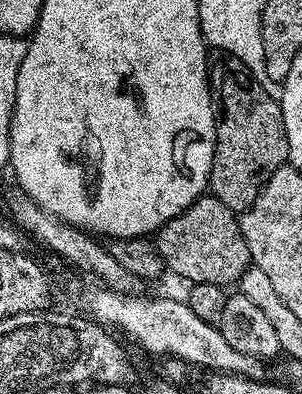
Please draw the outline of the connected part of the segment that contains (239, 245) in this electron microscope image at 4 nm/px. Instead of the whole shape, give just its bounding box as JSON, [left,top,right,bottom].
[153,196,252,288]

